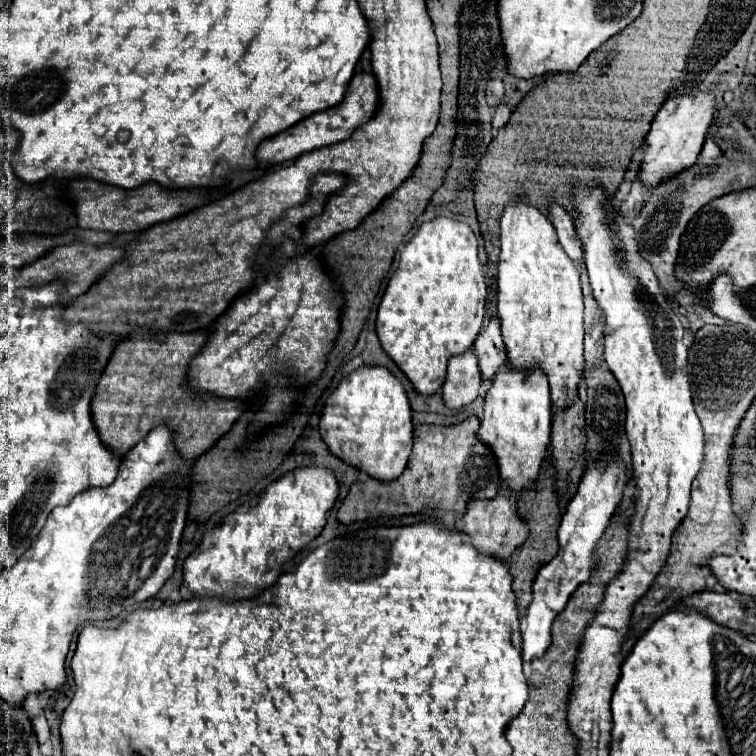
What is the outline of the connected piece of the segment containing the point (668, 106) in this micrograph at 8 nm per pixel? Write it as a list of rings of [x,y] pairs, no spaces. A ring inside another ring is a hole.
[[[713,90],[699,92],[695,96],[691,94],[691,96],[669,96],[667,98],[667,102],[657,112],[657,116],[651,124],[651,130],[647,134],[649,148],[643,154],[641,172],[639,172],[643,184],[657,186],[667,176],[677,174],[697,162],[697,158],[701,154],[701,146],[707,138],[709,126],[717,112],[715,104],[717,104],[717,98],[715,98]]]

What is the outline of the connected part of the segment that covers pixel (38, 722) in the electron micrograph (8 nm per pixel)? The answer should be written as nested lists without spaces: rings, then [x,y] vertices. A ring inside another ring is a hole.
[[[37,716],[37,718],[31,718],[31,722],[33,722],[33,728],[35,728],[37,740],[39,740],[41,744],[45,744],[45,742],[51,738],[51,732],[49,732],[47,718],[45,718],[45,716]]]

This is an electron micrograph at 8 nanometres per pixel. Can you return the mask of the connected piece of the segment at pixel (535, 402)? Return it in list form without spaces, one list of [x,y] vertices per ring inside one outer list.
[[[505,362],[503,368],[499,368],[499,372],[493,376],[491,388],[485,396],[485,414],[477,436],[493,448],[501,480],[507,480],[509,490],[515,494],[527,486],[531,488],[535,482],[551,440],[551,410],[553,404],[549,382],[545,372],[539,368],[517,370]]]

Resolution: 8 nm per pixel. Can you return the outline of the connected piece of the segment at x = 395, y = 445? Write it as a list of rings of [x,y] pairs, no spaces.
[[[361,366],[345,376],[329,394],[319,432],[329,450],[381,480],[397,478],[409,460],[413,446],[411,406],[403,384],[385,366]]]

